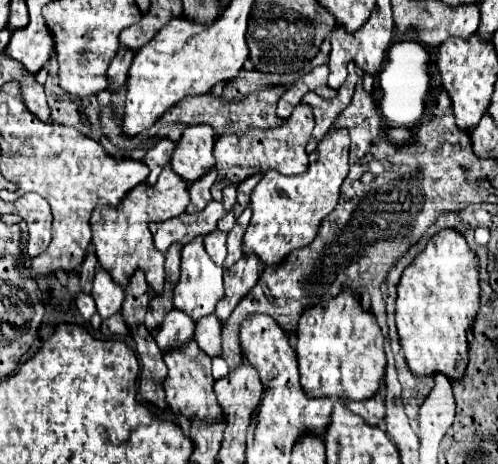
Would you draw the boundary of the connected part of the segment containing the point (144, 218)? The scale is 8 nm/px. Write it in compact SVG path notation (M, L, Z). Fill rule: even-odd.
M164 167L156 185L140 183L120 201L120 205L100 205L94 209L90 225L92 225L92 243L98 263L124 287L130 275L136 269L146 273L146 281L154 291L164 287L164 255L152 243L152 233L148 225L152 221L166 221L178 217L188 207L188 183L172 171L172 167Z

